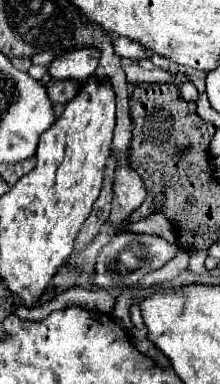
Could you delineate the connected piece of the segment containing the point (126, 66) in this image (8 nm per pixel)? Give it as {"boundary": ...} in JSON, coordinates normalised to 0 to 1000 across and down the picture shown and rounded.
{"boundary":[[[677,151],[618,159],[605,154],[550,154],[550,172],[568,188],[586,229],[605,224],[686,216],[786,216],[818,221],[850,211],[845,195],[786,195],[764,185],[700,172]]]}

